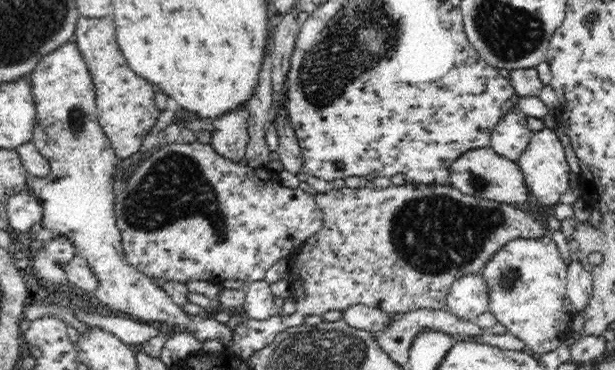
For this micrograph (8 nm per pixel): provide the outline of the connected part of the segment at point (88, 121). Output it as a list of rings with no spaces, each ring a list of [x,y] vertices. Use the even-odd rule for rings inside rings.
[[[74,38],[68,40],[57,48],[46,54],[34,67],[30,76],[31,94],[36,106],[36,124],[33,130],[33,144],[36,149],[50,161],[50,172],[47,177],[28,179],[26,188],[39,200],[43,208],[43,218],[30,229],[31,234],[38,241],[52,240],[60,234],[65,234],[73,240],[78,254],[84,254],[88,260],[89,267],[98,277],[99,285],[94,291],[95,301],[101,306],[108,308],[109,312],[130,316],[142,322],[158,325],[167,325],[178,331],[185,330],[192,333],[198,340],[218,340],[228,347],[235,335],[227,323],[219,322],[212,315],[190,315],[182,311],[172,301],[172,297],[162,290],[154,280],[136,271],[126,261],[126,255],[122,250],[120,229],[117,226],[115,216],[114,200],[116,190],[114,185],[114,174],[121,161],[112,149],[111,143],[105,136],[100,123],[97,120],[97,109],[95,106],[96,94],[90,71]]]

